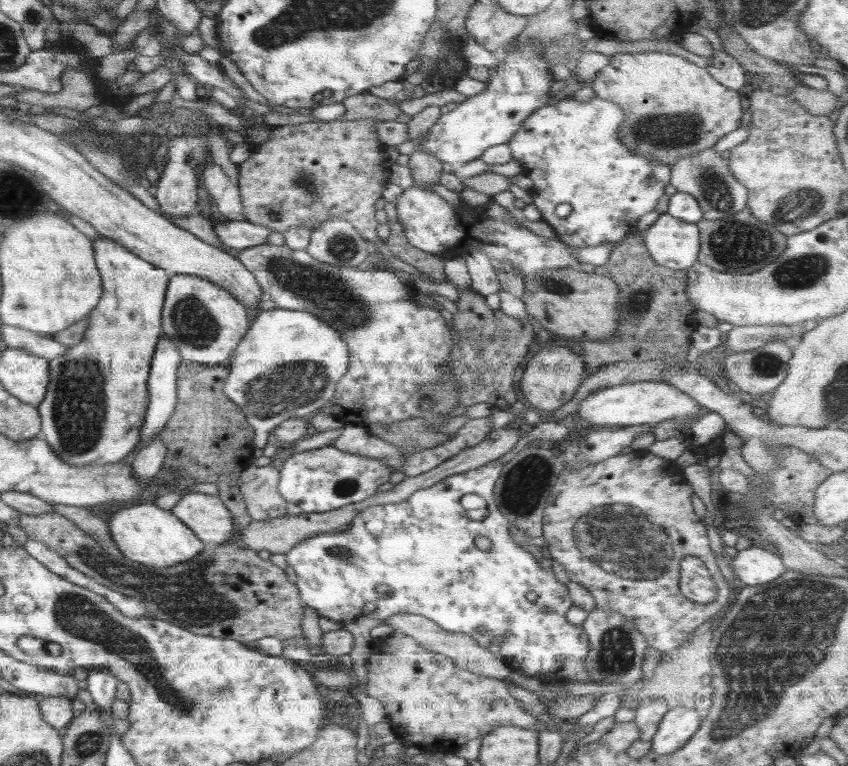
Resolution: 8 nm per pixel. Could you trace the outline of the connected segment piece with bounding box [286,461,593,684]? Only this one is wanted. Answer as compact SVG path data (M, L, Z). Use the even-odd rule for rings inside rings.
M490 461L478 468L448 476L445 480L434 484L431 488L424 488L423 490L414 492L414 494L410 495L408 499L402 502L366 508L366 510L358 513L353 518L352 524L350 524L348 528L346 527L334 533L322 533L311 536L294 546L294 548L291 548L289 552L286 552L286 562L290 565L290 568L296 572L296 586L298 587L302 604L317 610L319 616L326 616L326 618L331 618L332 620L345 622L364 616L362 612L364 606L366 606L368 602L372 602L372 604L376 604L376 609L370 614L372 618L386 620L386 618L398 613L422 615L427 619L432 619L444 630L466 634L470 636L470 638L474 638L482 648L492 646L496 636L506 634L502 644L500 644L500 654L508 658L508 663L516 671L530 676L542 684L552 683L553 681L592 683L593 681L590 677L586 676L586 669L584 669L584 661L588 656L588 650L590 650L590 641L588 641L588 637L586 637L582 625L570 624L565 617L566 612L568 612L568 609L573 605L567 585L560 583L556 577L554 577L554 573L550 567L547 569L542 567L543 554L534 555L526 550L526 548L520 547L520 545L517 544L517 538L514 535L514 530L510 524L508 524L508 519L504 517L500 509L496 506L496 503L494 503L494 488L499 480L503 466L504 464L502 464L502 462ZM466 494L478 494L478 496L482 496L482 498L486 500L488 515L483 520L473 520L466 515L464 507L460 504L460 498L466 496ZM476 538L488 538L488 540L492 542L490 550L484 552L484 550L478 549L474 543L476 542ZM384 583L390 586L392 592L382 596L378 594L376 587ZM476 626L484 626L486 632L480 633L478 630L474 630Z

